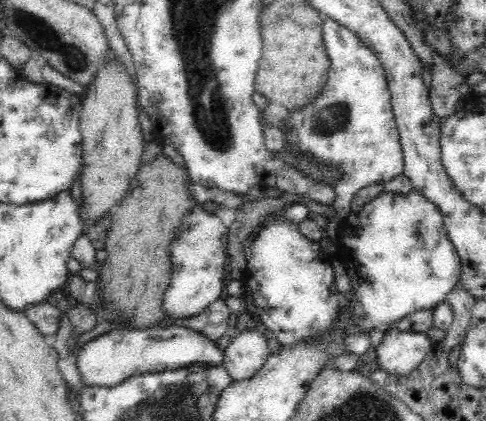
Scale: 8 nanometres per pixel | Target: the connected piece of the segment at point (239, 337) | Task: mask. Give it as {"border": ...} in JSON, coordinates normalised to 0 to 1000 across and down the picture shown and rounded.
{"border":[[[535,786],[490,791],[459,836],[459,872],[481,907],[523,893],[556,846],[547,800]]]}

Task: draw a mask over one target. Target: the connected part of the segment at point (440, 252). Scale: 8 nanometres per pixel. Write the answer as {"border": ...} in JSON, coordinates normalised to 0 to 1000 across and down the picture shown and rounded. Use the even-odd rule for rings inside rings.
{"border":[[[848,454],[835,463],[788,456],[757,480],[737,513],[726,513],[722,506],[708,520],[700,544],[704,565],[698,565],[698,572],[704,584],[695,587],[695,599],[704,618],[728,618],[708,622],[712,651],[728,686],[728,703],[720,705],[726,765],[747,784],[761,786],[767,774],[786,789],[798,786],[798,774],[831,755],[831,748],[891,734],[922,705],[938,675],[944,675],[951,620],[936,596],[936,584],[920,565],[901,494],[877,475],[864,456]]]}

